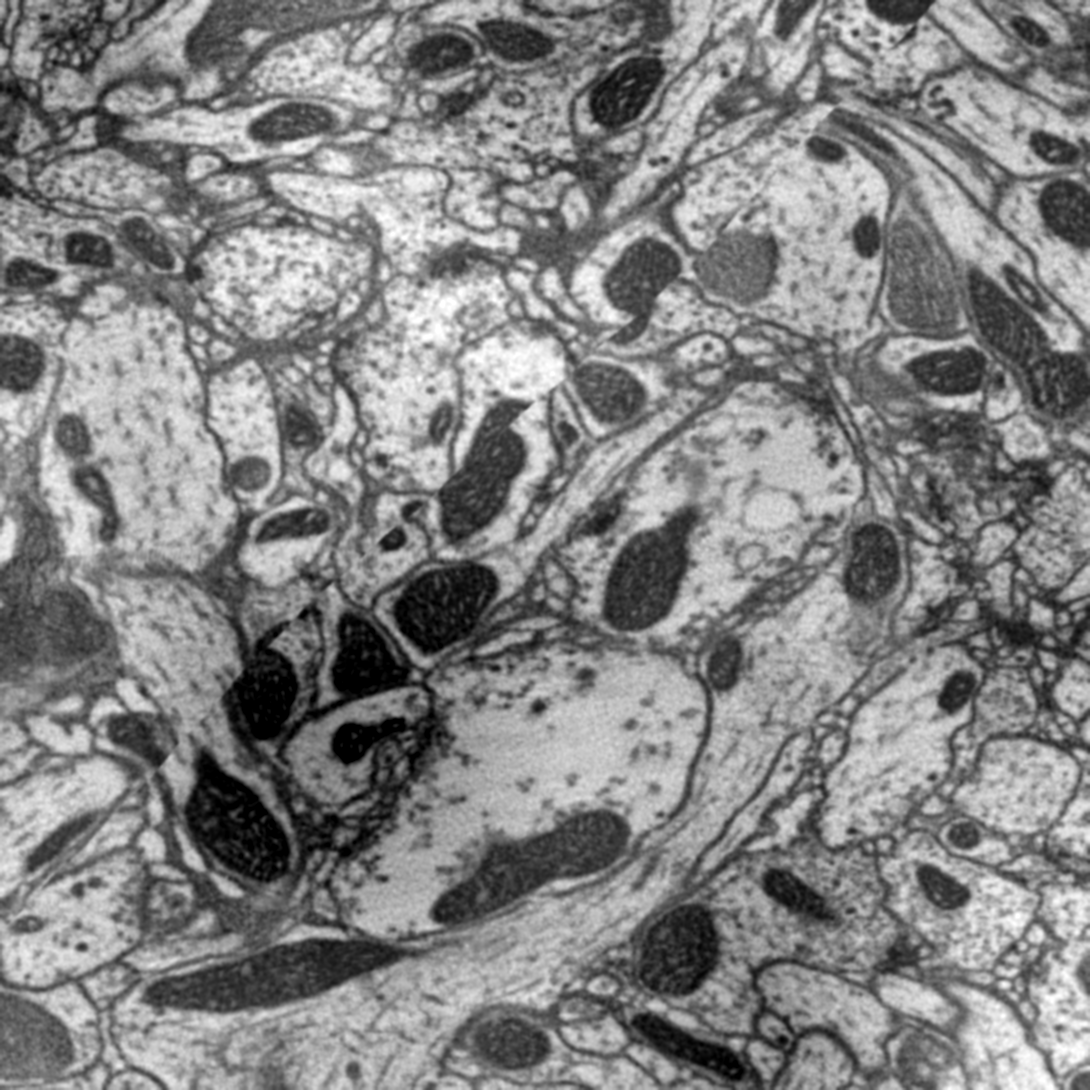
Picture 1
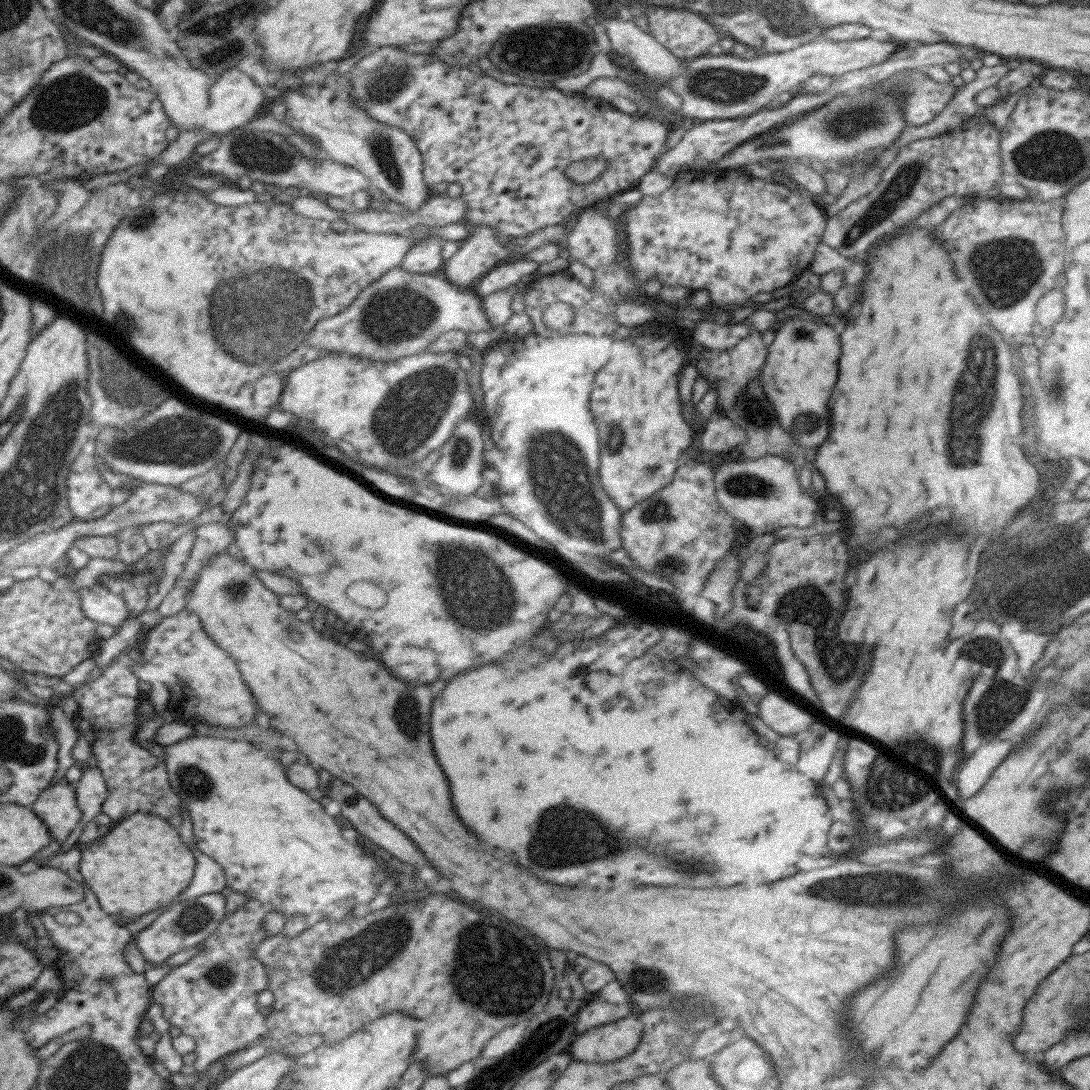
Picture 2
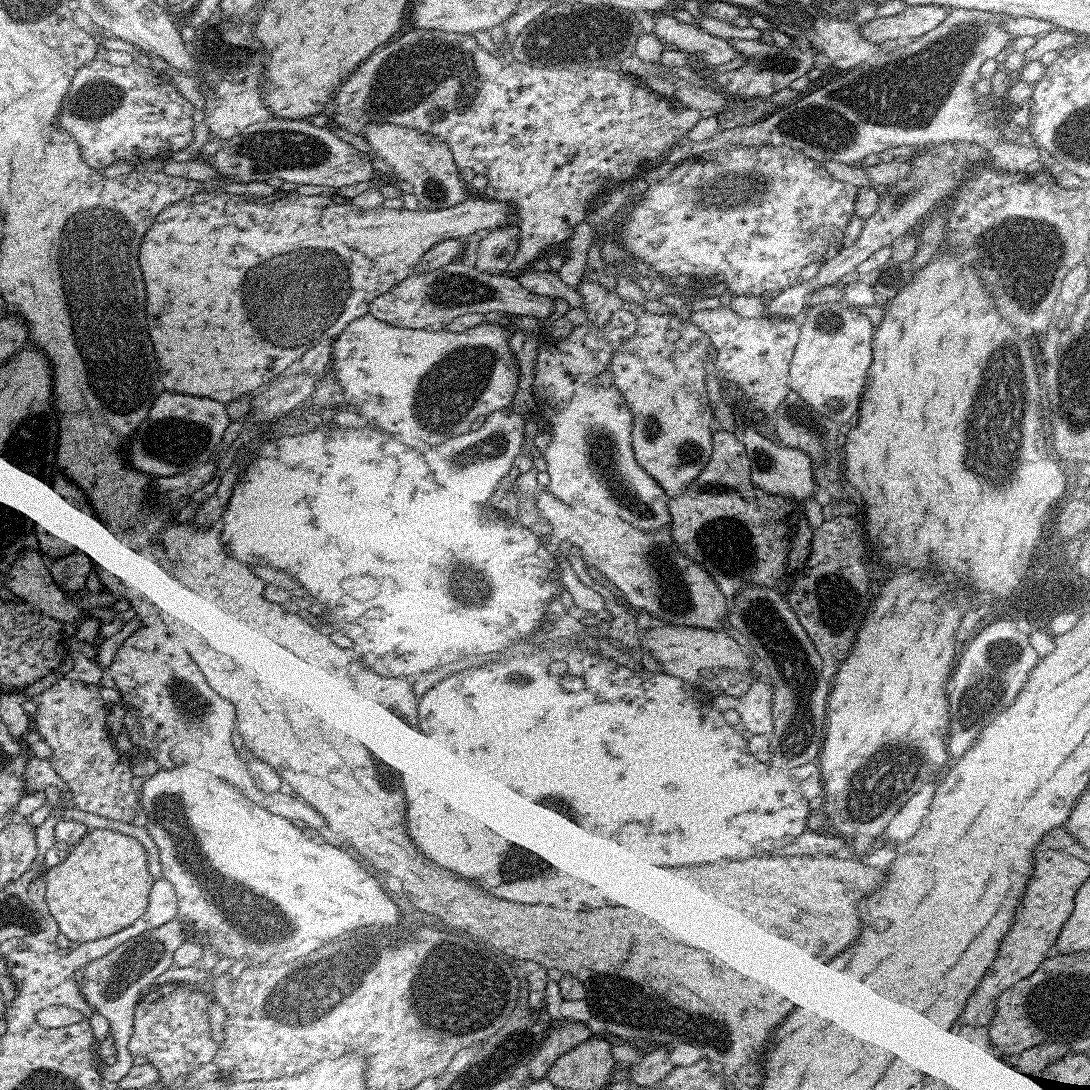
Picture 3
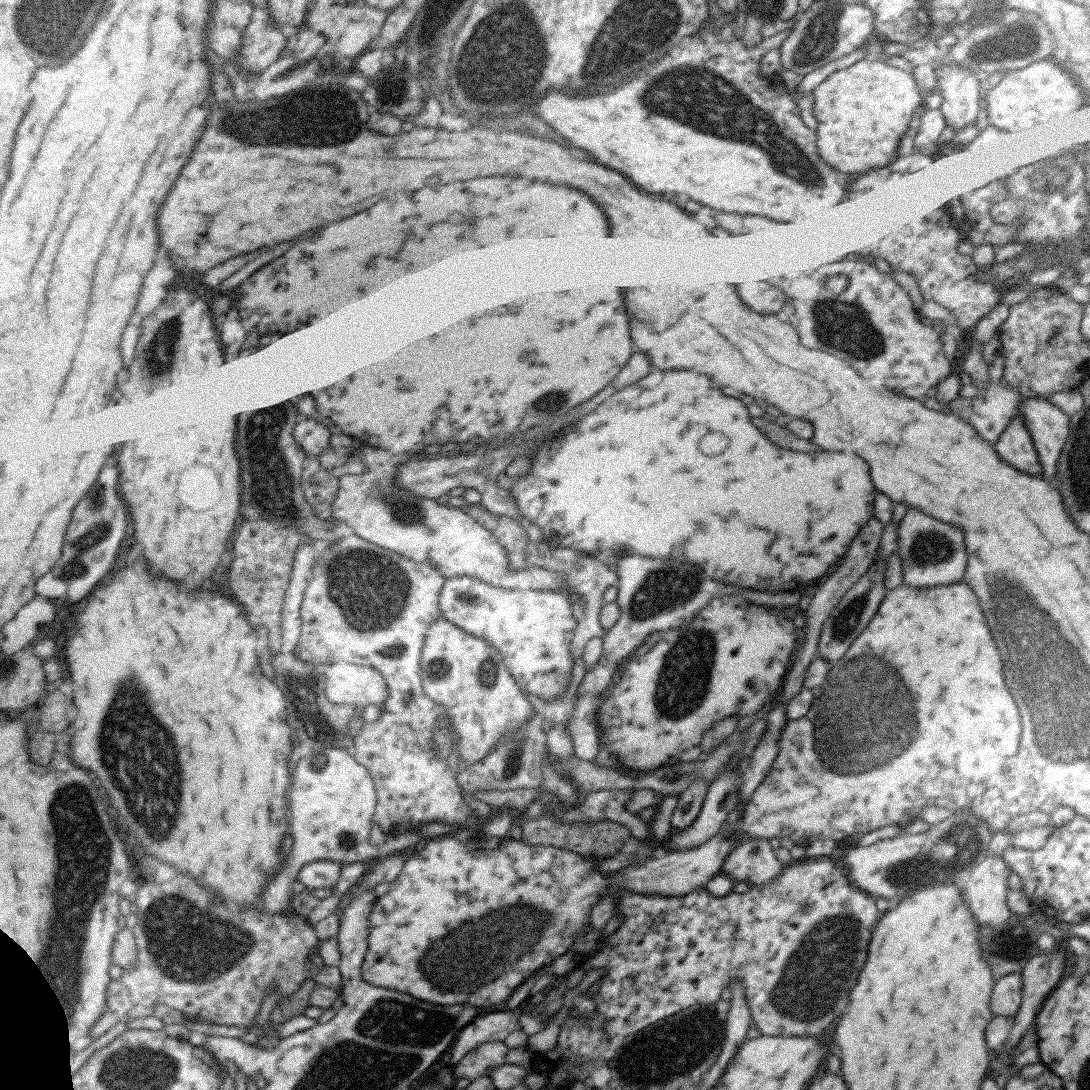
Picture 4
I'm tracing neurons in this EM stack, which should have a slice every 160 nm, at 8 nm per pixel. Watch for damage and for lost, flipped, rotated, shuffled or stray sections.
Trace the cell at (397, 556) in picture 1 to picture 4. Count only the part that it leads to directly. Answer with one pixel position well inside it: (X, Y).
(367, 604)

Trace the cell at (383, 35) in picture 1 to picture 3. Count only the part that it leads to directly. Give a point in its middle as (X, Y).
(712, 51)

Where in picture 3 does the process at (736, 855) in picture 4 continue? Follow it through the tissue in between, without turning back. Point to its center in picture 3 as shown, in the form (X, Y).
(425, 162)

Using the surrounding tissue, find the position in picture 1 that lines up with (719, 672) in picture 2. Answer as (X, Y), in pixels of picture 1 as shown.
(423, 728)

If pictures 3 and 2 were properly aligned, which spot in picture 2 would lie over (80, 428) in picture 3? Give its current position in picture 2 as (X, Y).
(100, 431)

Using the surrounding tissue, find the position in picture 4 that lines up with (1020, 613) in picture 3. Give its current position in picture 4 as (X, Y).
(72, 612)

